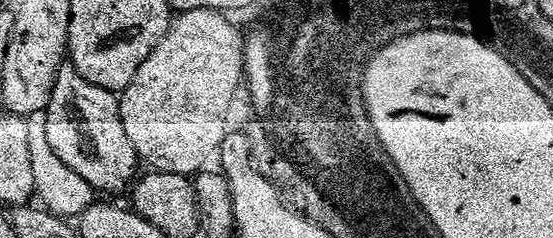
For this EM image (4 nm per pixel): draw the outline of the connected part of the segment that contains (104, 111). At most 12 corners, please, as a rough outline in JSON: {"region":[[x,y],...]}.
{"region":[[65,63],[44,107],[51,150],[93,191],[139,158],[111,89]]}

